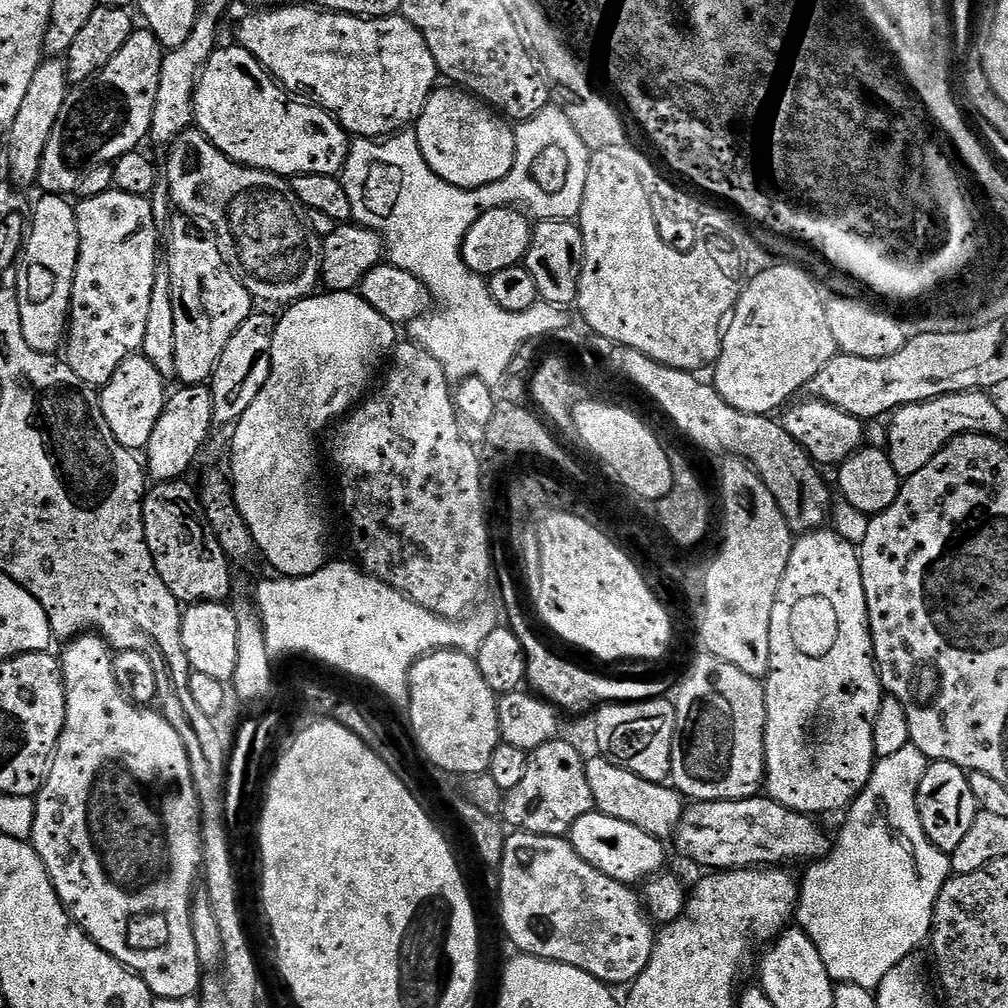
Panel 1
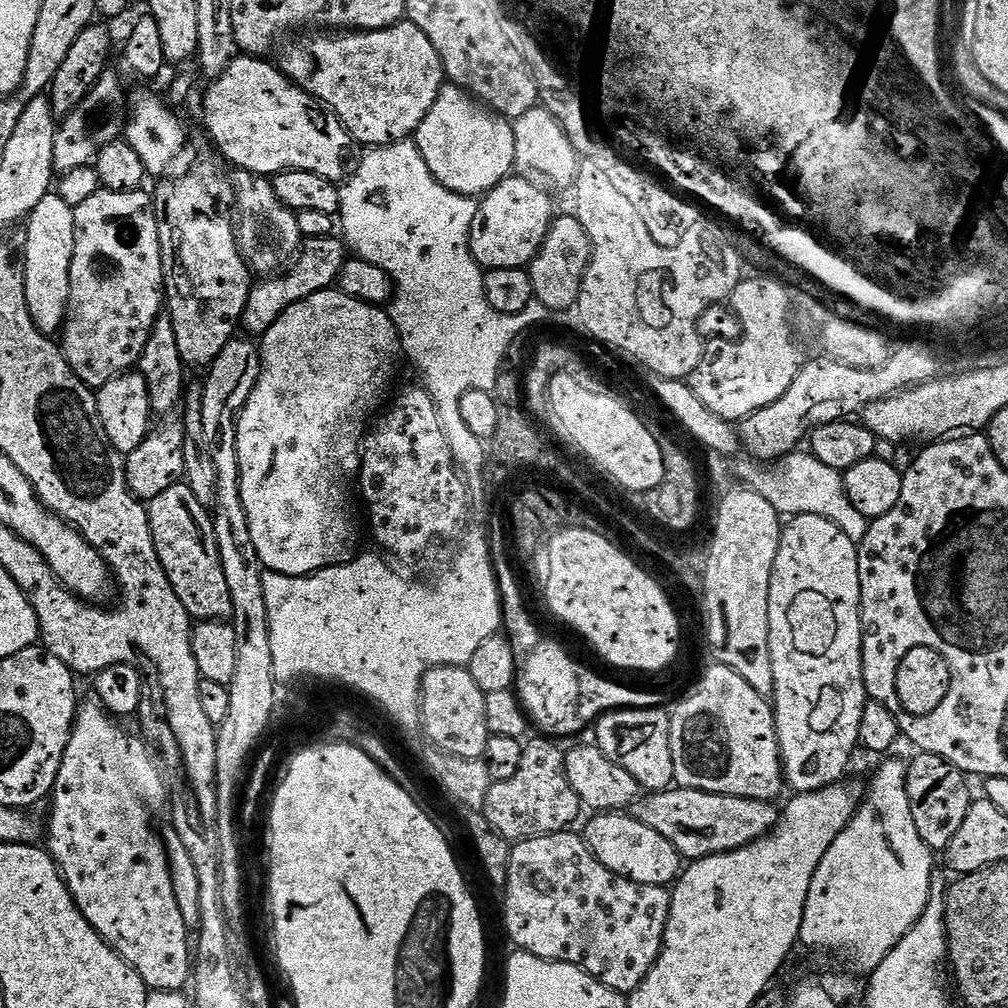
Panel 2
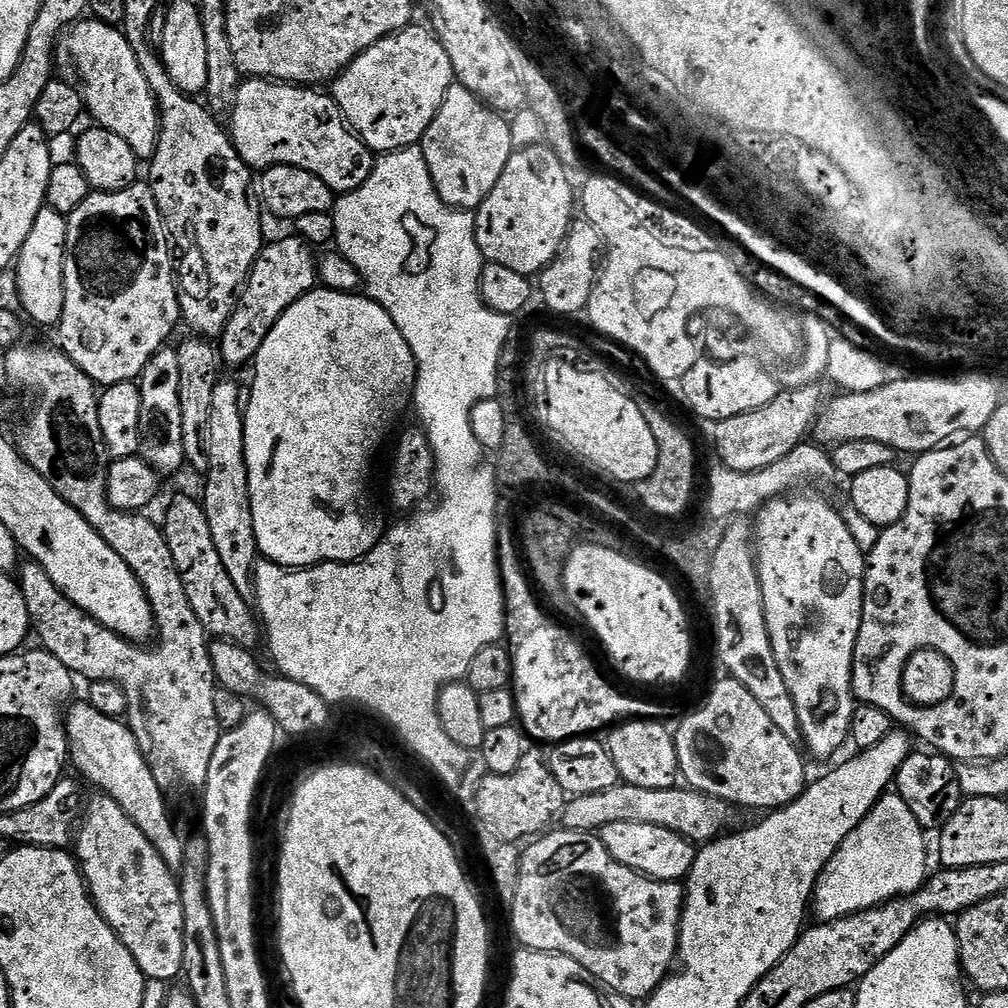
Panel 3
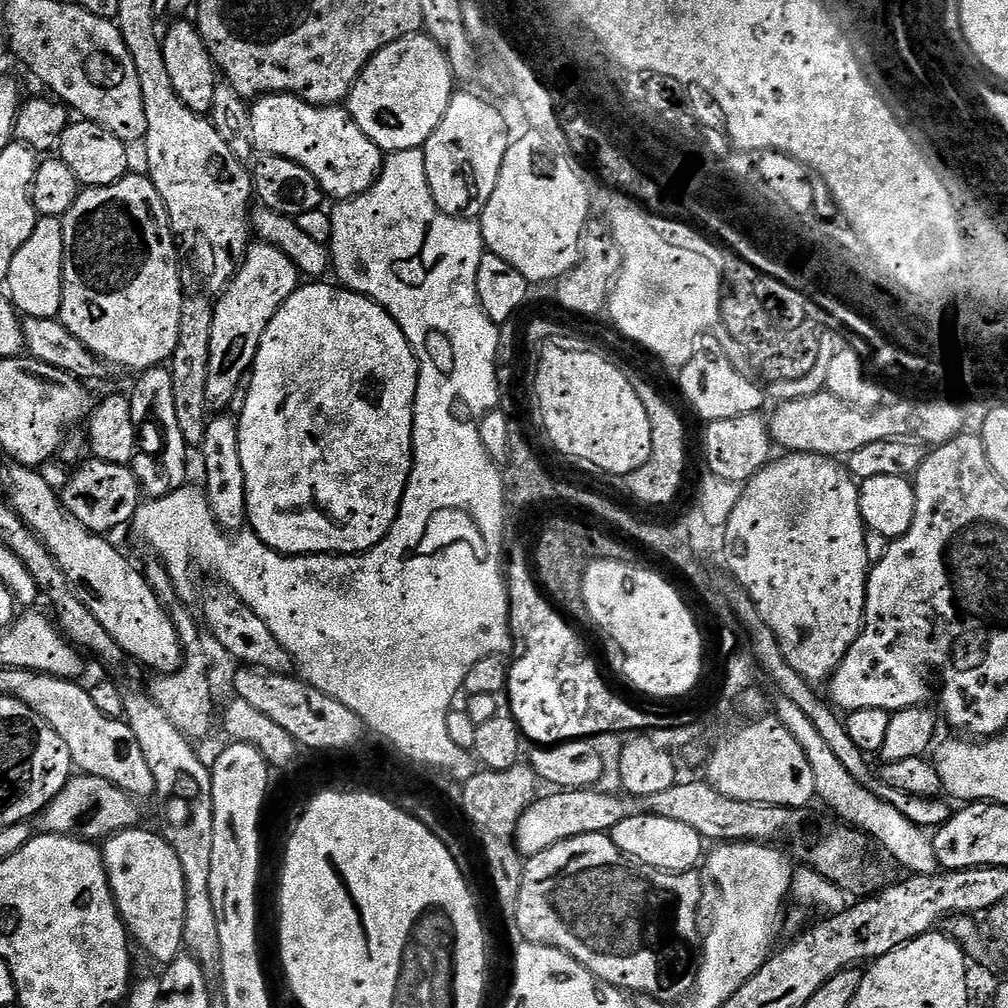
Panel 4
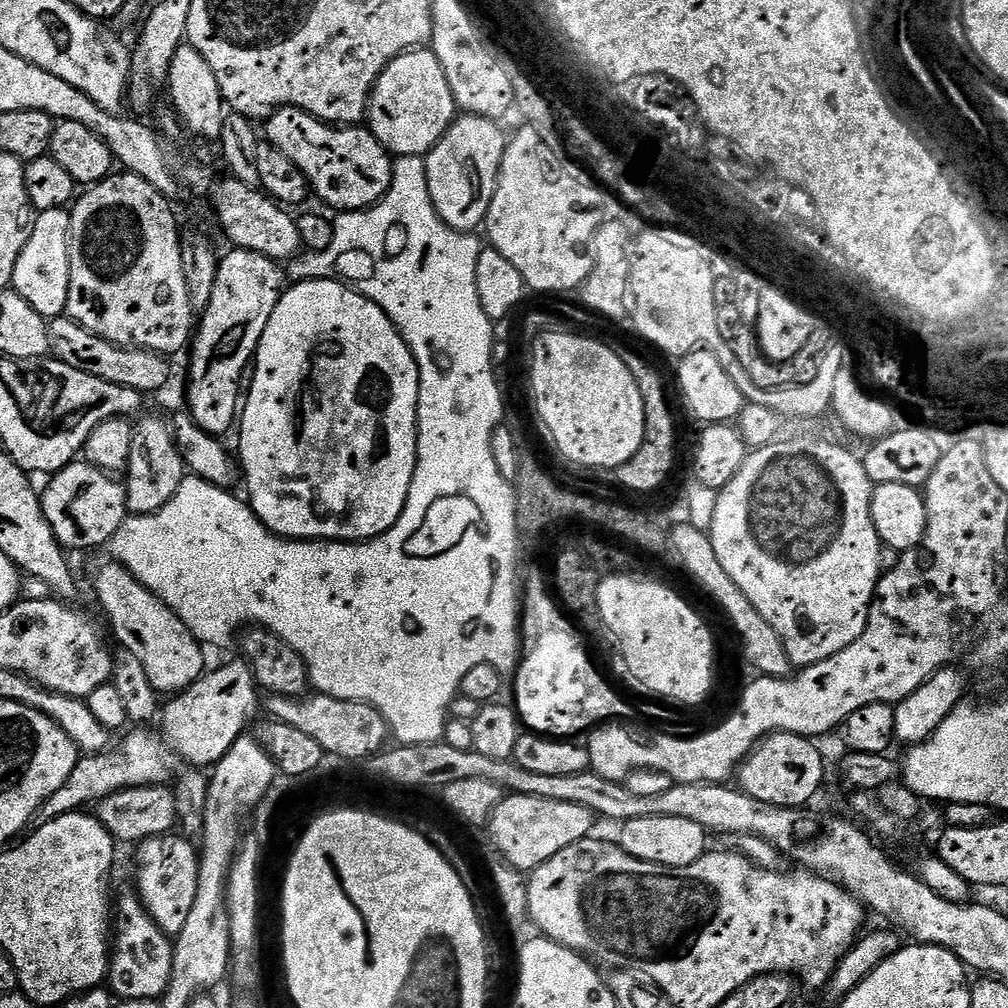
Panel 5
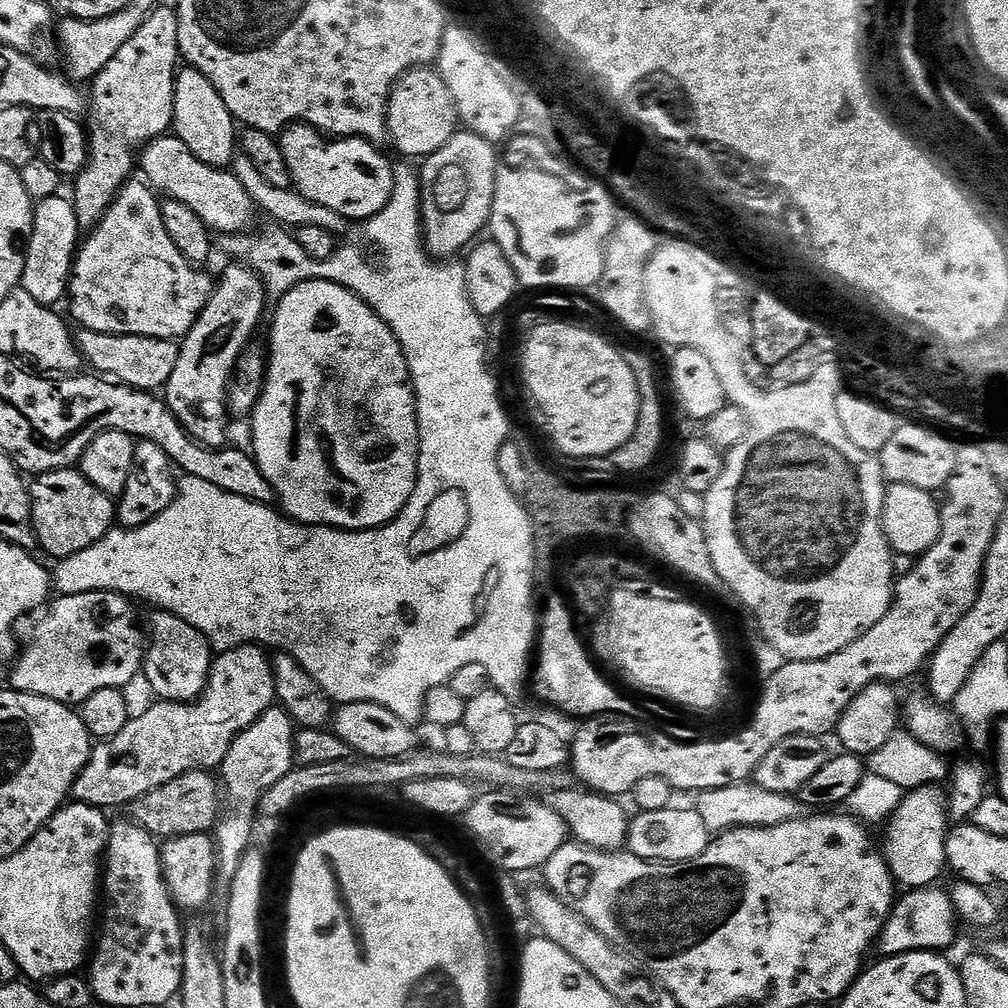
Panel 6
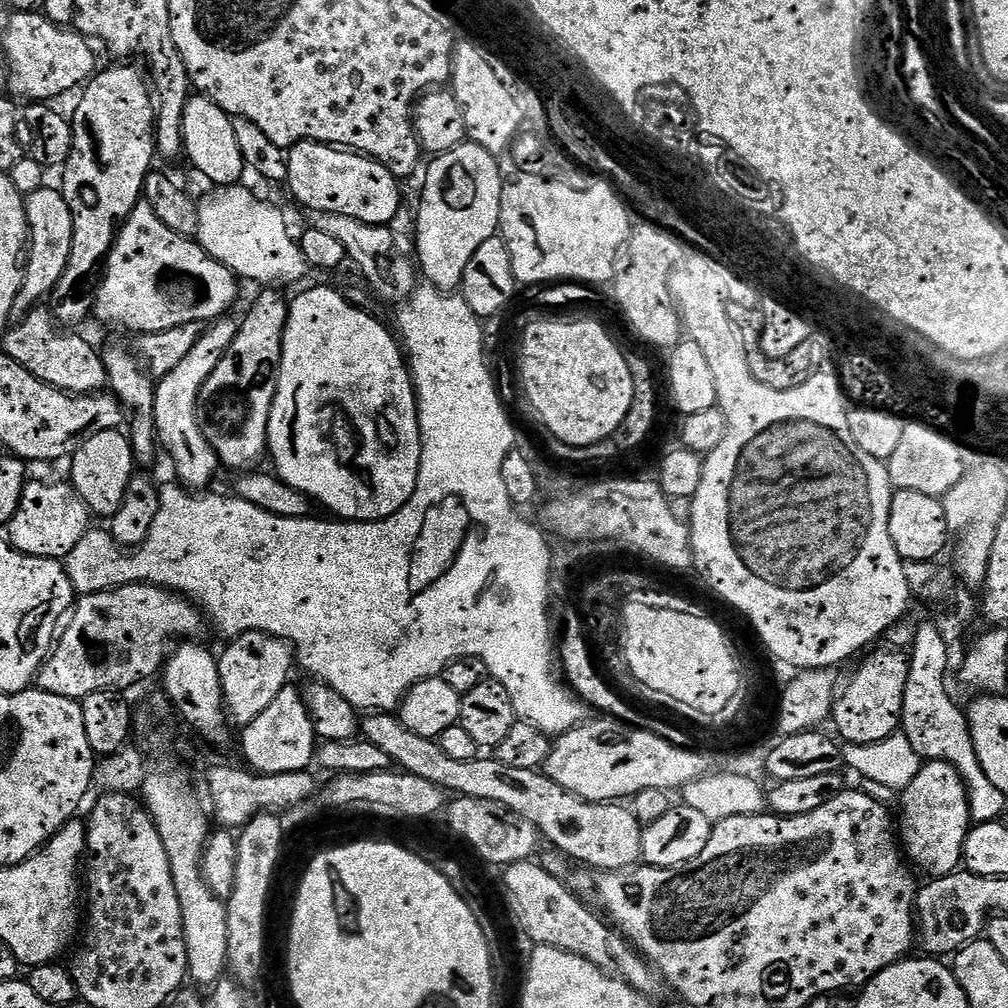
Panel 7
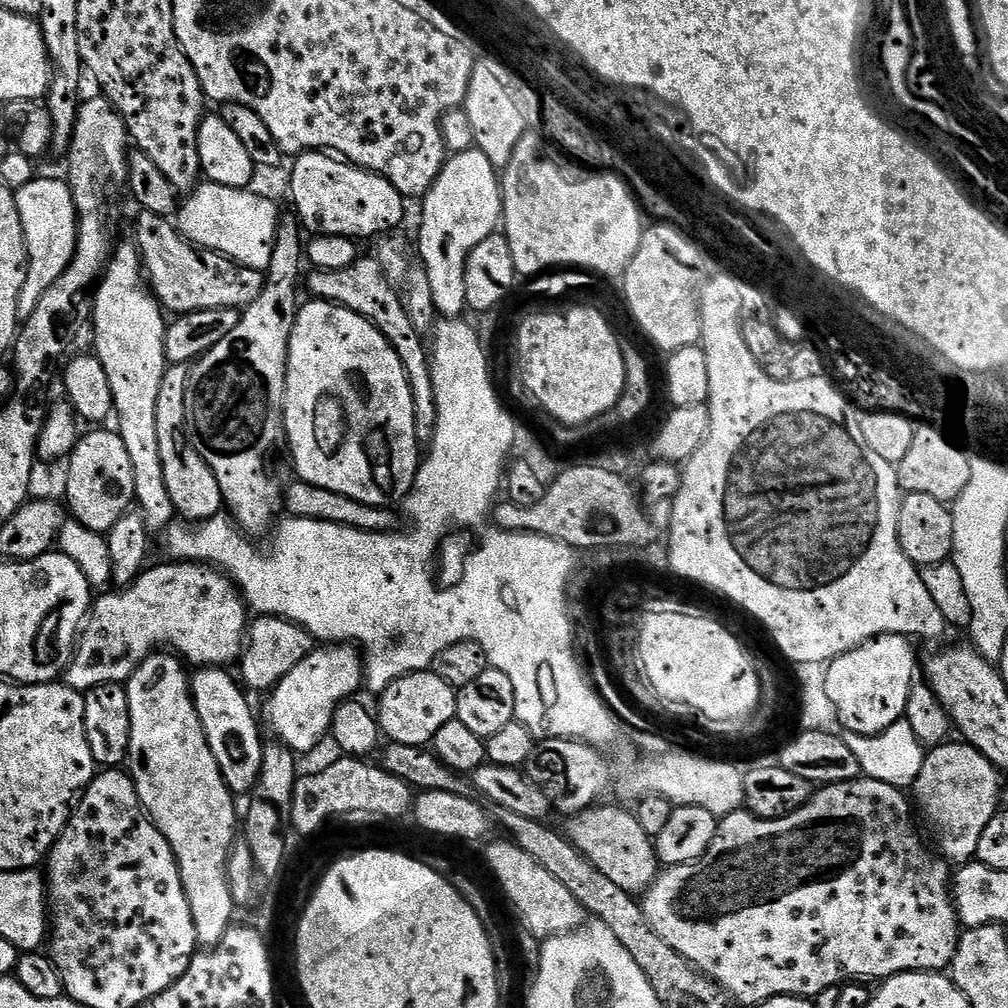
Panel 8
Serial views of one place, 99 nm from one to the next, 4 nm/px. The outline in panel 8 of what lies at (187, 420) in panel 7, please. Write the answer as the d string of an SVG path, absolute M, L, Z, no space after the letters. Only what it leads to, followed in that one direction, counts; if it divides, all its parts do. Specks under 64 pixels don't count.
M174 364L164 369L162 386L158 386L158 407L155 408L158 422L158 454L162 456L162 475L166 478L166 494L174 502L177 517L184 522L203 522L221 515L225 507L222 490L214 478L214 470L206 466L202 454L190 446L186 434L186 386L188 364Z

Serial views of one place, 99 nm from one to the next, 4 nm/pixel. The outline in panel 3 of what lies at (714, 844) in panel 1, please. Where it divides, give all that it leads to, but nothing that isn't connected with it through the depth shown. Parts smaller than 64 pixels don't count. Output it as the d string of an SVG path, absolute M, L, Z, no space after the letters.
M621 782L602 794L586 794L569 799L562 813L562 824L564 820L563 827L569 832L596 834L601 828L610 826L610 822L646 822L646 826L674 830L674 834L691 840L697 846L703 846L725 835L733 827L732 819L736 815L738 812L733 805L687 786L642 790L642 786Z

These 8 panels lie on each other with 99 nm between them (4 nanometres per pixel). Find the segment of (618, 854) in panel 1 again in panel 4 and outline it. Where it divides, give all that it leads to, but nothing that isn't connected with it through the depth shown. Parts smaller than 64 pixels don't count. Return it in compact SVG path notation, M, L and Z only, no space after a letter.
M629 814L622 818L622 822L618 822L618 826L612 828L610 835L614 846L618 846L624 856L663 872L693 871L706 856L706 841L698 834L698 830L686 826L686 822L673 822L671 818Z

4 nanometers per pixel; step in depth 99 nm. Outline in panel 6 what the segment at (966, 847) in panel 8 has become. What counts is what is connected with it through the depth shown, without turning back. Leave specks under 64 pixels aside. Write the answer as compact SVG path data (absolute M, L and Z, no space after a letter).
M936 786L911 789L905 795L902 806L886 822L888 841L882 844L882 851L888 868L892 871L892 879L905 889L931 888L948 868L946 842L950 817L945 793L940 793L940 790Z

